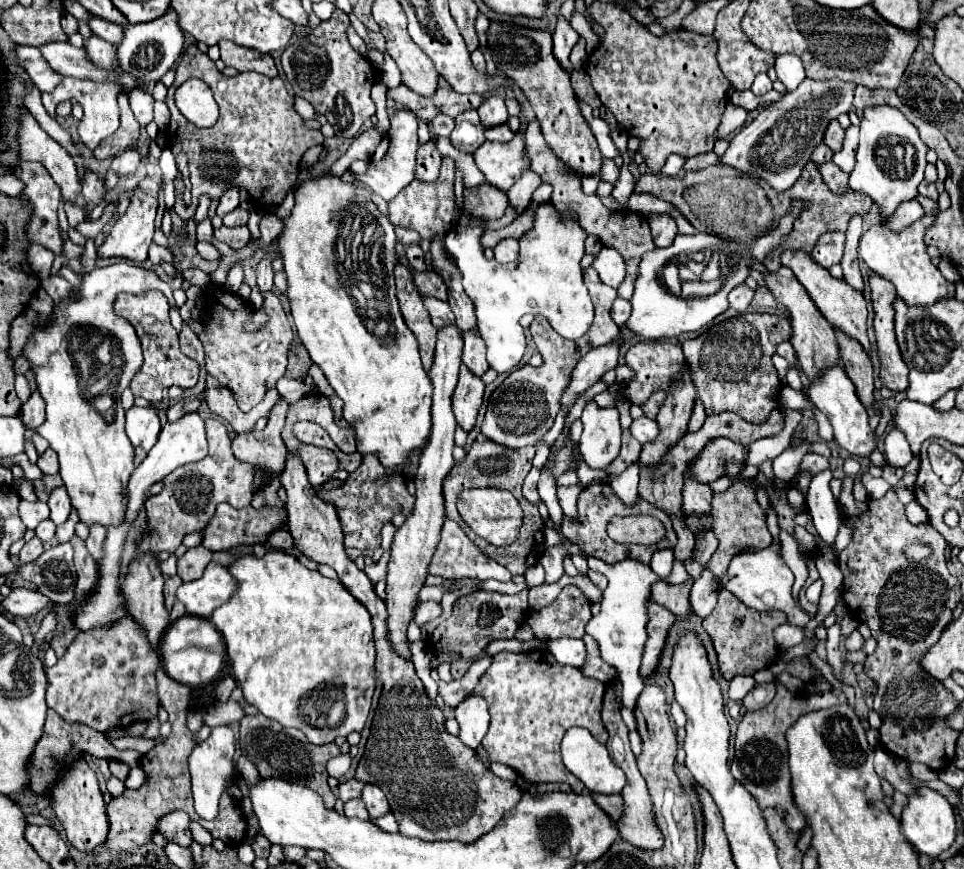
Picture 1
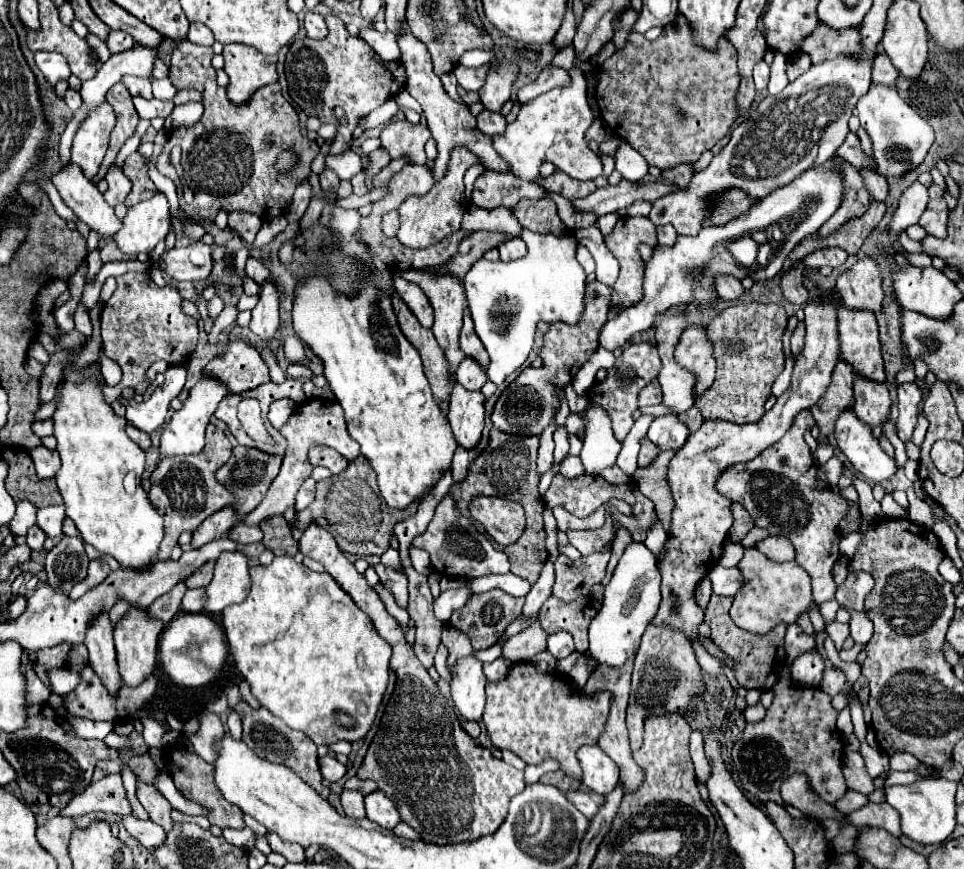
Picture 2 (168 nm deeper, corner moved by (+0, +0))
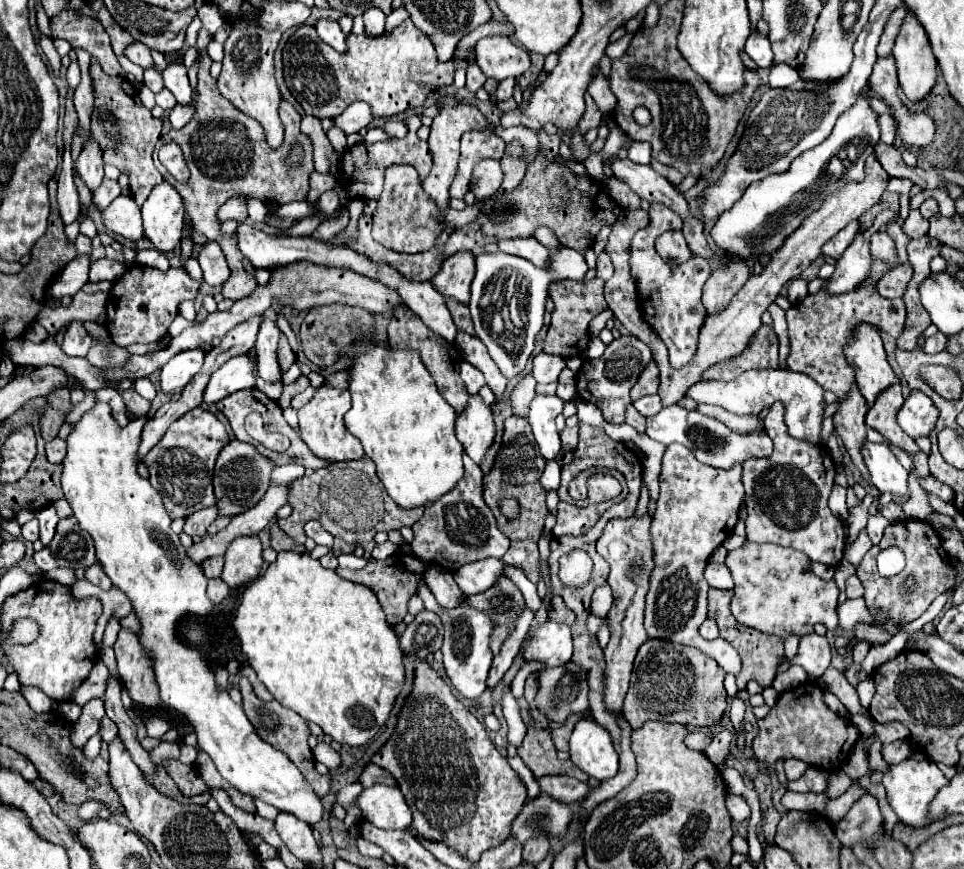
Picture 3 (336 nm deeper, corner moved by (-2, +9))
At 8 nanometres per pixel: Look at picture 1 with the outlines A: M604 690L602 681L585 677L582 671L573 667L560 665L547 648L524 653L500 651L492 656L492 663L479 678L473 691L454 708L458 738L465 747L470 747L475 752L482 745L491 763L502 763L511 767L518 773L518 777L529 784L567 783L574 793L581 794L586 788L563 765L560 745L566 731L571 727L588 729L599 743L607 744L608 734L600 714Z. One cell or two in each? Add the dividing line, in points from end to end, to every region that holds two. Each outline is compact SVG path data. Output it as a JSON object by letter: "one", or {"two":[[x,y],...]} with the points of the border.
{"A":{"two":[[468,696],[480,696],[487,706],[489,722],[482,737],[482,744]]}}

